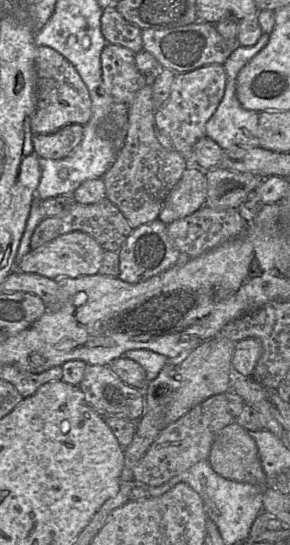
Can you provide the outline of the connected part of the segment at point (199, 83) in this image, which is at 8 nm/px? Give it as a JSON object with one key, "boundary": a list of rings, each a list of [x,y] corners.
{"boundary":[[[212,63],[186,73],[177,73],[171,86],[166,103],[155,112],[155,126],[171,140],[174,149],[179,152],[187,167],[202,170],[193,162],[193,146],[206,135],[206,123],[220,104],[227,83],[223,64]]]}

